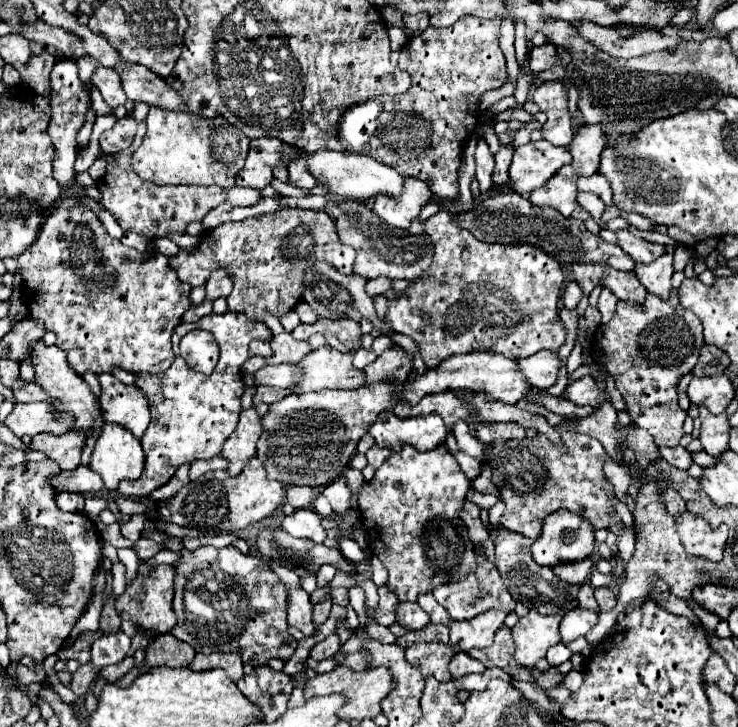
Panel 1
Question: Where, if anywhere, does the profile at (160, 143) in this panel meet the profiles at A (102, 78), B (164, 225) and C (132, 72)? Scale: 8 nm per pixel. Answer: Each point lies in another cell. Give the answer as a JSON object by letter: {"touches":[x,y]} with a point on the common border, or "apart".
{"A":"apart","B":{"touches":[170,184]},"C":{"touches":[169,108]}}

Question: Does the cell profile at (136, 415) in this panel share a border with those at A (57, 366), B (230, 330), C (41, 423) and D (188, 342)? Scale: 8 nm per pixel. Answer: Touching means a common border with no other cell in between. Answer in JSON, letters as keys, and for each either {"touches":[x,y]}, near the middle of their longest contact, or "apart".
{"A":{"touches":[100,407]},"B":{"touches":[149,408]},"C":"apart","D":"apart"}

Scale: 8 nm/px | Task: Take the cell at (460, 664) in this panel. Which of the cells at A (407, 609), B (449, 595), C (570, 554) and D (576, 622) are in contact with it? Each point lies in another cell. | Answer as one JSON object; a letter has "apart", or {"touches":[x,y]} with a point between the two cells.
{"A":"apart","B":"apart","C":"apart","D":"apart"}

